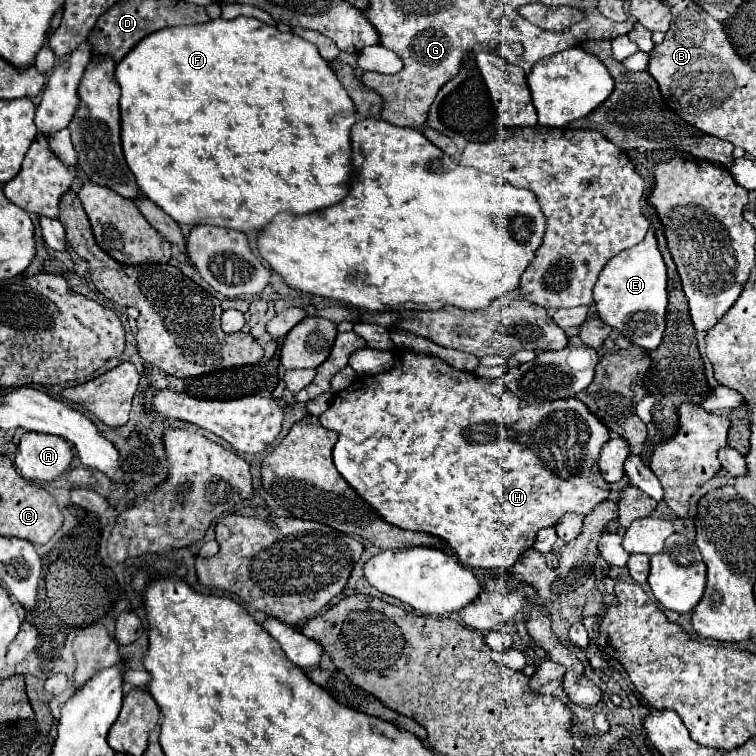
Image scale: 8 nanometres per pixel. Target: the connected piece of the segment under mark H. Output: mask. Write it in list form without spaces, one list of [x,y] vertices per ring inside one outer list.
[[[391,350],[397,356],[397,366],[381,372],[377,376],[361,376],[355,378],[353,384],[339,394],[335,394],[331,406],[319,416],[321,426],[327,430],[335,430],[339,434],[339,442],[333,448],[333,462],[339,470],[339,474],[349,482],[353,490],[357,490],[359,496],[363,496],[389,524],[395,524],[403,530],[417,530],[417,532],[429,532],[439,538],[443,538],[449,548],[455,552],[457,560],[469,568],[481,568],[481,570],[495,570],[495,568],[511,568],[517,558],[533,548],[537,532],[547,526],[555,526],[559,518],[567,512],[573,514],[589,514],[599,502],[607,500],[611,486],[603,480],[599,470],[599,452],[603,444],[609,440],[609,428],[601,424],[585,404],[581,404],[577,398],[565,398],[555,402],[543,402],[543,404],[529,404],[523,406],[523,402],[505,388],[505,382],[501,378],[489,380],[475,376],[471,372],[461,372],[455,368],[449,368],[443,360],[437,360],[437,356],[425,356],[421,352],[405,352],[405,350]]]

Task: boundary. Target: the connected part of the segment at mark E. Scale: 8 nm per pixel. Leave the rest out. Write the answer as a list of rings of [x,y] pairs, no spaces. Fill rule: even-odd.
[[[653,228],[637,246],[623,250],[605,264],[593,288],[593,296],[601,320],[611,328],[621,330],[621,334],[633,344],[645,350],[655,350],[661,344],[667,308],[667,268],[661,252],[657,250]]]

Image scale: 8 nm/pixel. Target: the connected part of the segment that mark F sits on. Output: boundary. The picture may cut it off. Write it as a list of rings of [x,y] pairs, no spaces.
[[[239,16],[235,20],[209,20],[197,26],[177,26],[153,32],[137,44],[121,64],[117,64],[115,78],[121,86],[121,142],[129,168],[135,172],[141,192],[165,210],[179,224],[213,224],[223,228],[233,228],[241,232],[263,230],[277,214],[291,212],[295,216],[311,214],[331,204],[339,204],[351,186],[351,136],[349,130],[355,124],[355,106],[347,90],[341,86],[329,62],[321,58],[317,46],[299,38],[293,32],[279,32],[275,26],[267,26],[257,18]]]

